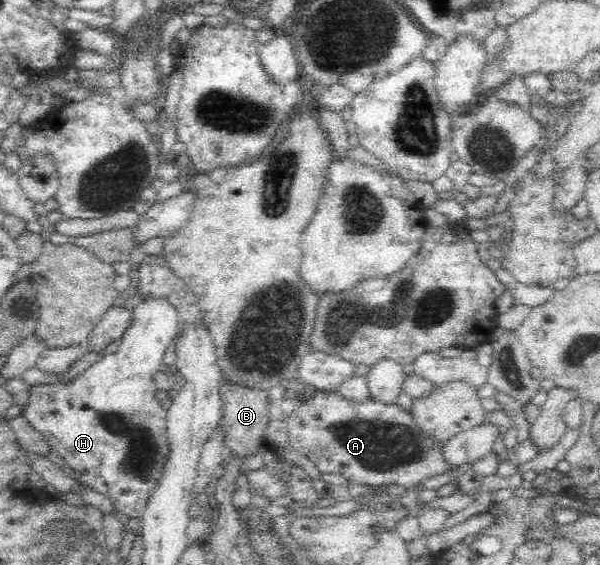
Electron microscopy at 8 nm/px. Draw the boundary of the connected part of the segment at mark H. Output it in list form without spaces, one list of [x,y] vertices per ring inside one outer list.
[[[155,299],[155,300],[143,300],[140,304],[132,309],[133,320],[131,321],[131,326],[127,328],[127,331],[123,334],[120,340],[120,345],[115,351],[115,353],[106,354],[101,361],[97,361],[95,365],[89,366],[81,374],[68,382],[55,382],[54,384],[37,384],[33,385],[29,389],[28,403],[22,409],[22,415],[27,419],[27,422],[33,427],[37,432],[39,432],[43,438],[47,441],[47,445],[57,451],[57,455],[65,461],[65,465],[69,469],[73,469],[78,475],[78,479],[88,485],[91,489],[94,489],[97,493],[102,493],[109,498],[112,503],[112,507],[117,511],[122,518],[140,518],[144,509],[147,507],[147,501],[149,497],[152,497],[151,493],[157,489],[163,477],[163,471],[167,466],[167,461],[169,461],[169,444],[168,444],[168,418],[169,412],[162,408],[161,403],[157,401],[155,394],[155,382],[154,379],[156,375],[164,370],[163,358],[165,357],[166,350],[174,343],[176,337],[178,336],[179,321],[177,320],[177,312],[175,308],[169,305],[167,300]]]

